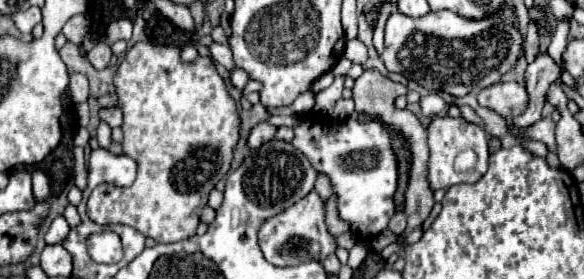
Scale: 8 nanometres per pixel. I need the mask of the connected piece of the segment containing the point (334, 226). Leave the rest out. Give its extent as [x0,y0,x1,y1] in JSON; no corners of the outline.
[326,194,350,236]

